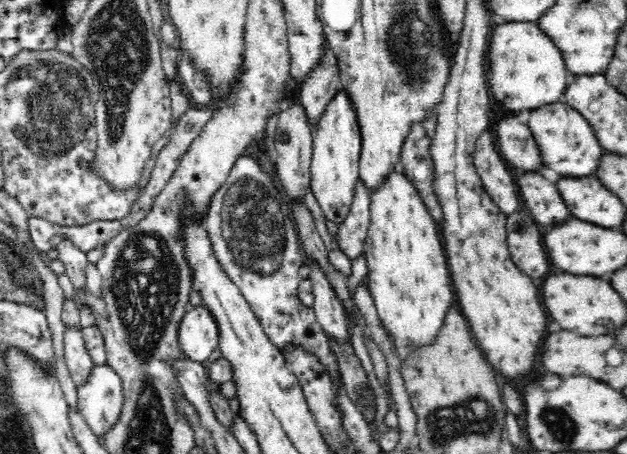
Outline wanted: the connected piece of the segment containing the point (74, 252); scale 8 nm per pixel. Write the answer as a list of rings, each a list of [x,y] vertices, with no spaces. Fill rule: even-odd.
[[[66,235],[61,241],[56,243],[55,248],[58,250],[58,259],[65,265],[66,274],[71,279],[74,289],[84,289],[86,287],[87,253],[82,251],[76,243]]]

